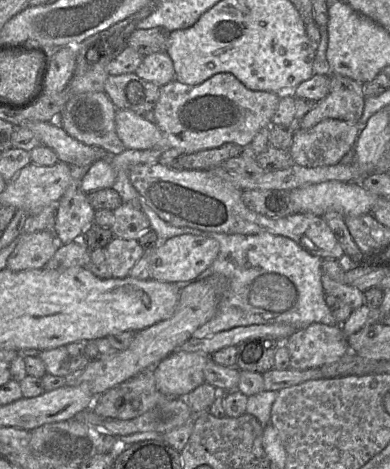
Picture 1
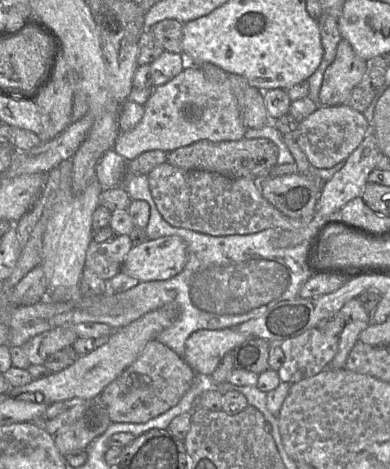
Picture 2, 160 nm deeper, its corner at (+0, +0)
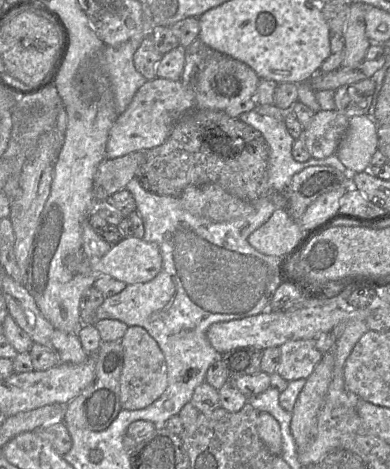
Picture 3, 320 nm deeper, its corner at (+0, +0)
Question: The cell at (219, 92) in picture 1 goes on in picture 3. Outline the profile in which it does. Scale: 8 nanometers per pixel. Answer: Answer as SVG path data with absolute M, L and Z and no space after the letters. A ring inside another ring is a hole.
M147 80L135 93L124 112L118 115L106 144L106 158L115 159L135 151L147 151L163 144L175 123L188 111L198 108L194 94L178 80Z

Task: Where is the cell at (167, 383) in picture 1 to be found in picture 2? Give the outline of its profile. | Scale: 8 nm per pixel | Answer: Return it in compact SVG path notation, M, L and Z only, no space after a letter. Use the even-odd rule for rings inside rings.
M232 327L217 330L199 330L186 340L183 360L190 366L195 374L211 376L217 364L226 353L232 351L250 338L257 337L240 333Z

